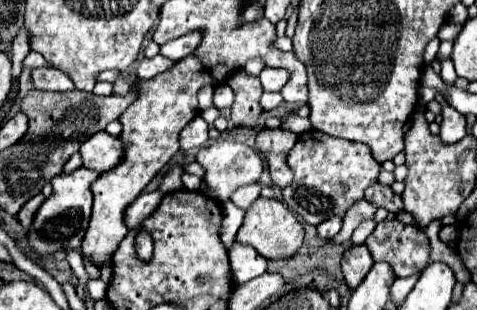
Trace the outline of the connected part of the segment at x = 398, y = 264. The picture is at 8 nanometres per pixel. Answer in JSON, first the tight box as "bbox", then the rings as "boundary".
{"bbox":[366,220,430,278],"boundary":[[[384,220],[366,242],[374,262],[388,262],[398,278],[414,276],[430,264],[430,240],[418,226]]]}

